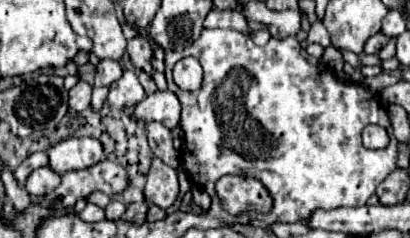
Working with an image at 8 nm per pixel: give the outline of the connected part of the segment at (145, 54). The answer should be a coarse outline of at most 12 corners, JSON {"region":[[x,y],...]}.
{"region":[[146,37],[128,41],[128,55],[136,69],[152,71],[154,49]]}

